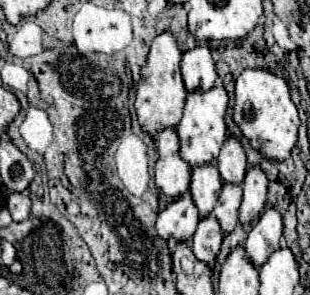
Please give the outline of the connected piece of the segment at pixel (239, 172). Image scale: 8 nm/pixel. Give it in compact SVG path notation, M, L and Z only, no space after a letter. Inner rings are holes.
M227 138L217 158L217 170L223 184L241 184L245 178L247 158L237 138Z

